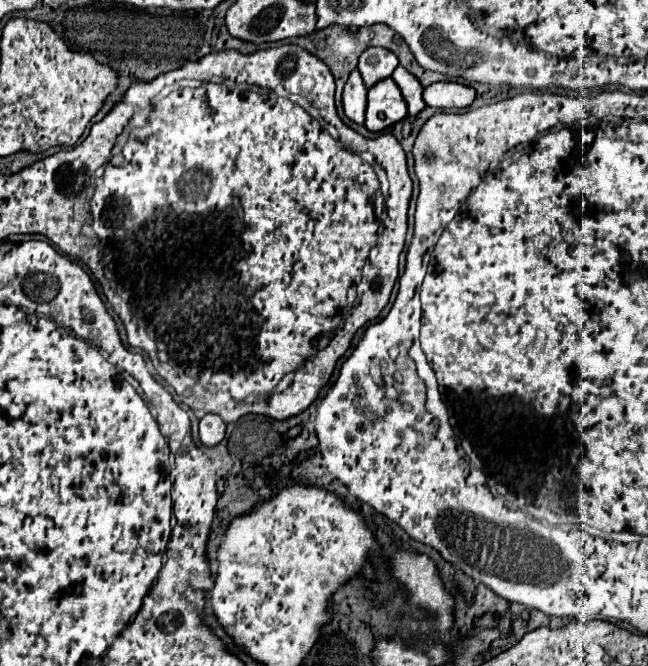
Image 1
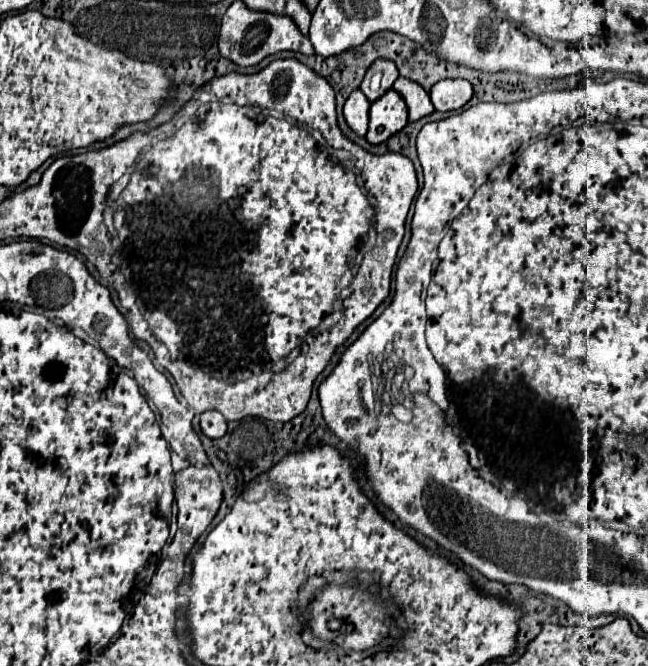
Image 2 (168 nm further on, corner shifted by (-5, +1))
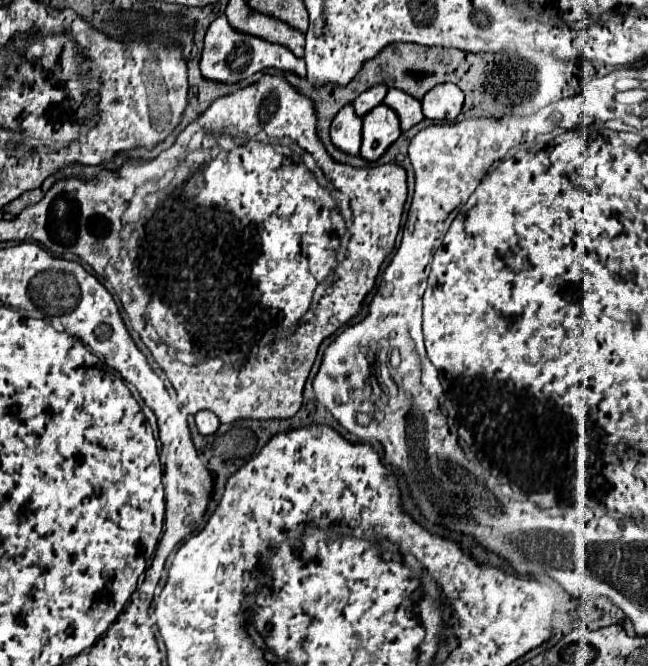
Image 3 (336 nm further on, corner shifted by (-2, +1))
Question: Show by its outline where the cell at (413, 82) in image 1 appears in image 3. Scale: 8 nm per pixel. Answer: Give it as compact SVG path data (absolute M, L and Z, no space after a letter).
M389 88L383 104L391 106L397 112L397 116L401 120L401 130L409 130L411 126L415 126L417 122L423 120L421 102L399 88Z

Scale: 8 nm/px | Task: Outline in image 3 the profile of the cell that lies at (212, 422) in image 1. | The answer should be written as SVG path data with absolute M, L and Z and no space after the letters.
M197 412L195 414L195 424L197 424L199 434L211 436L211 434L217 432L217 428L219 428L221 422L219 422L219 418L213 412Z

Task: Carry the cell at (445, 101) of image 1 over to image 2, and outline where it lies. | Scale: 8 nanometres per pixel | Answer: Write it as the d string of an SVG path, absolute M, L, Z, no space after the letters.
M440 80L432 86L430 98L438 112L452 112L462 108L472 98L472 92L468 80Z

